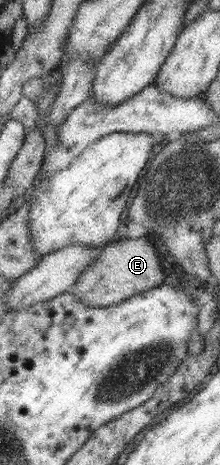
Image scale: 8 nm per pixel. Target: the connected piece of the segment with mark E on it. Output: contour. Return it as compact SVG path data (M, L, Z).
M146 235L131 239L124 236L105 243L94 262L86 267L72 285L73 294L87 307L108 306L122 302L140 291L150 290L163 283L165 275L155 244Z

